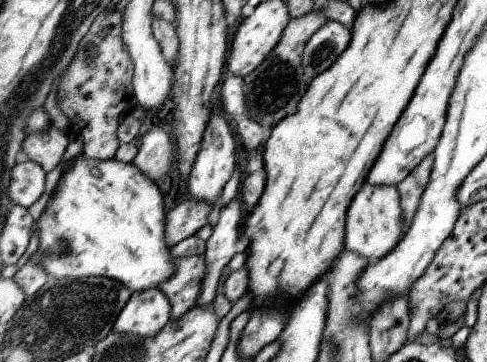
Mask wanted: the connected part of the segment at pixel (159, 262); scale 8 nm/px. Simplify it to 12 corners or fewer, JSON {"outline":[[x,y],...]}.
{"outline":[[80,154],[31,225],[48,277],[133,292],[175,272],[164,199]]}

